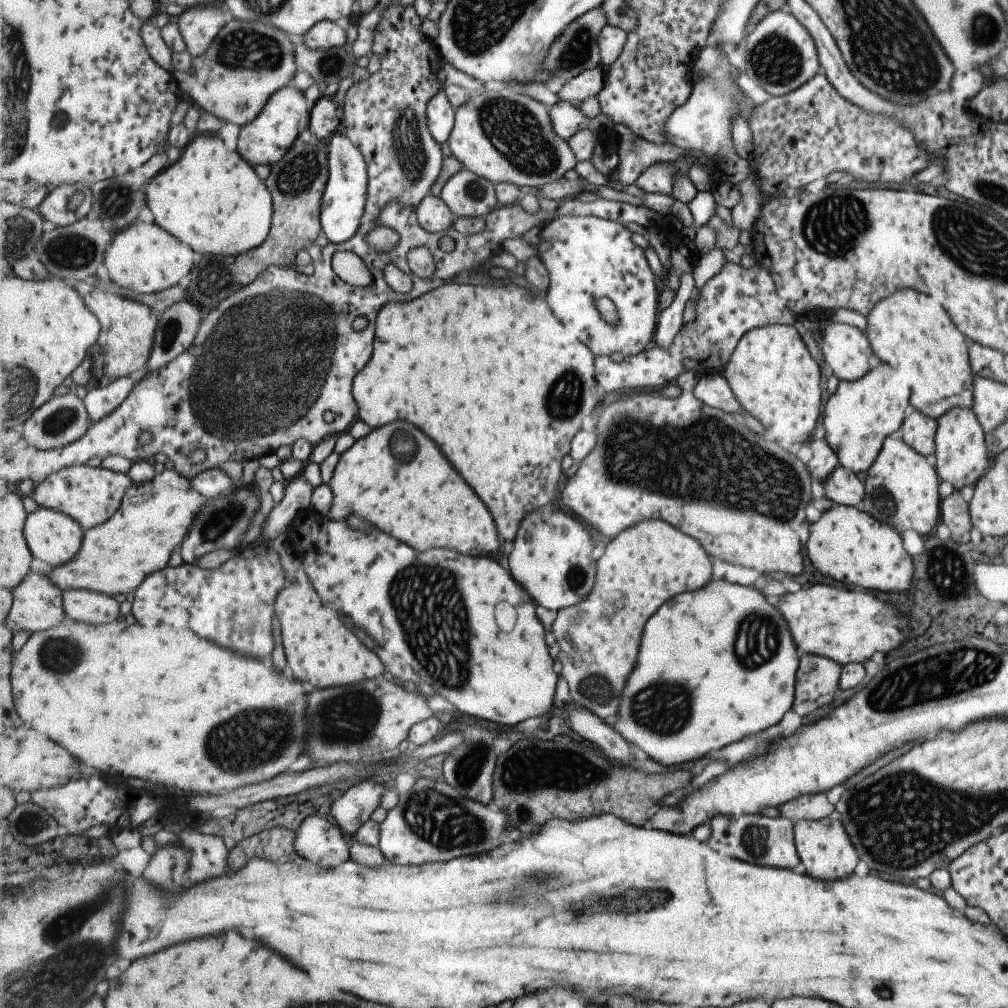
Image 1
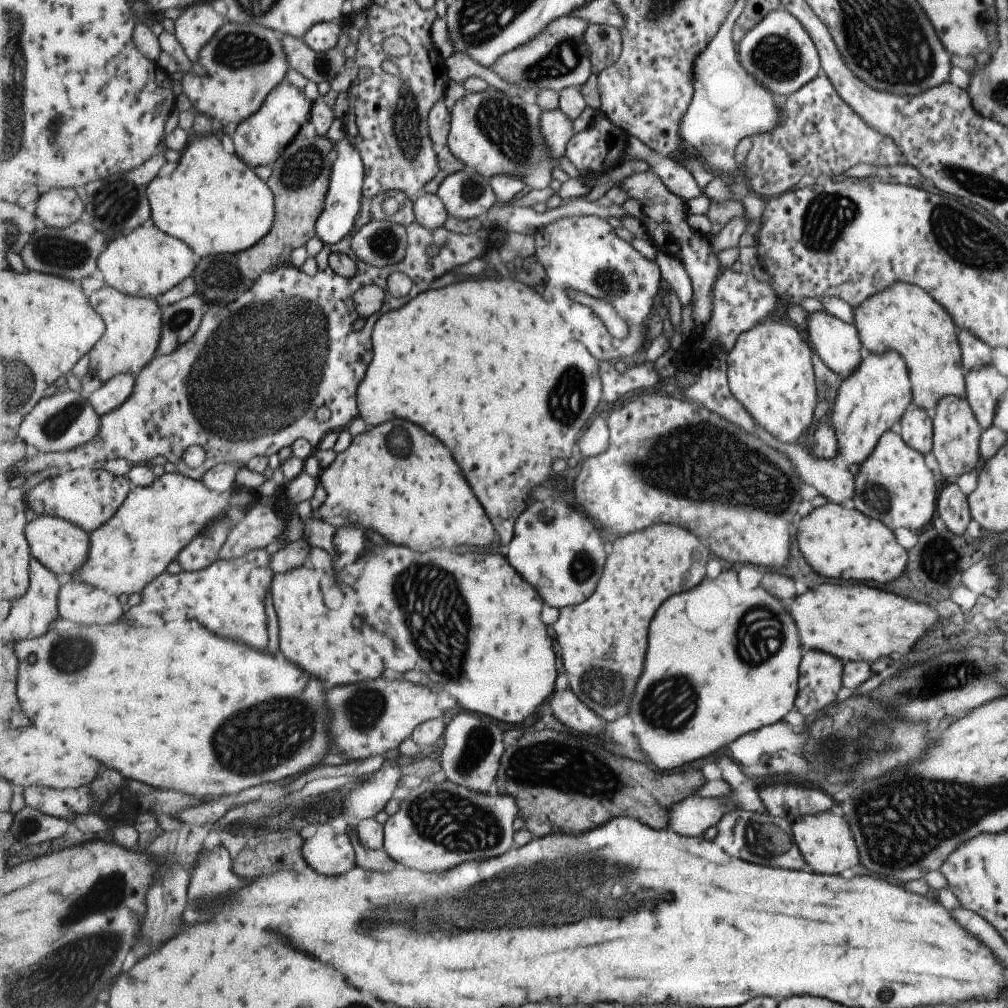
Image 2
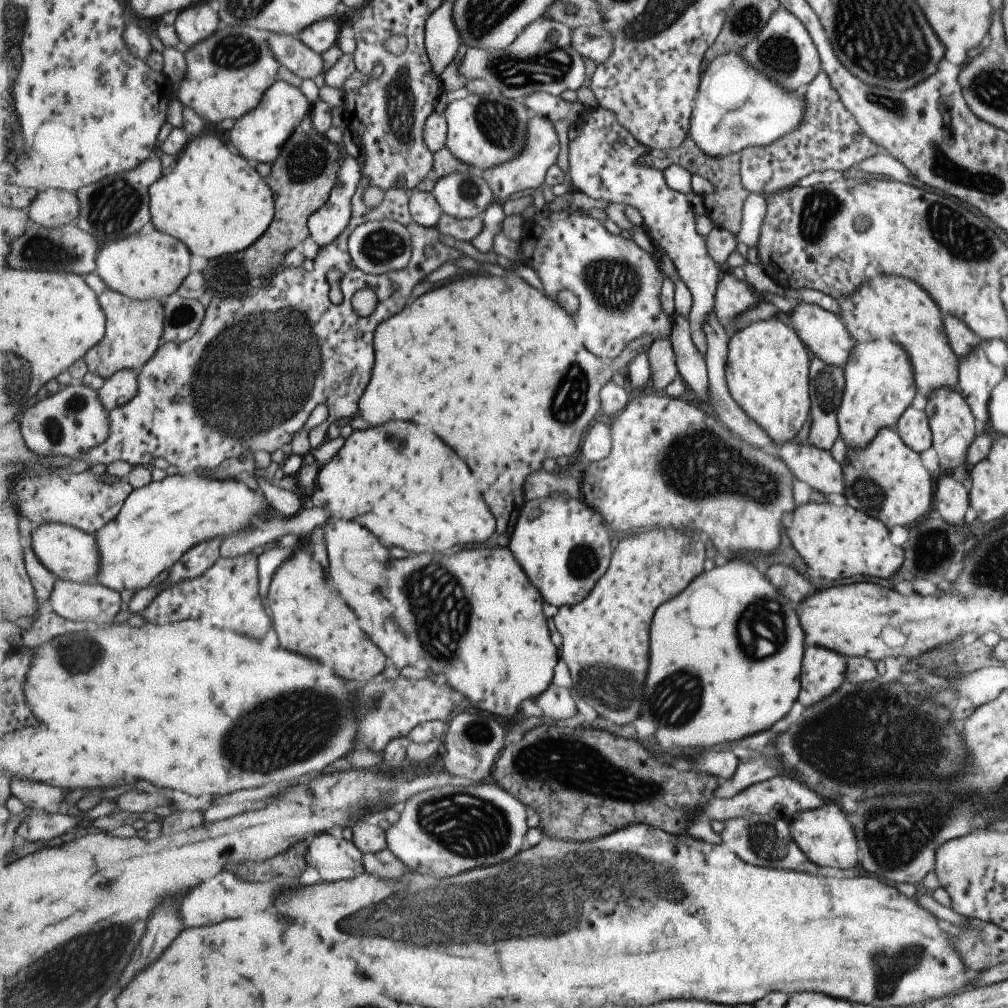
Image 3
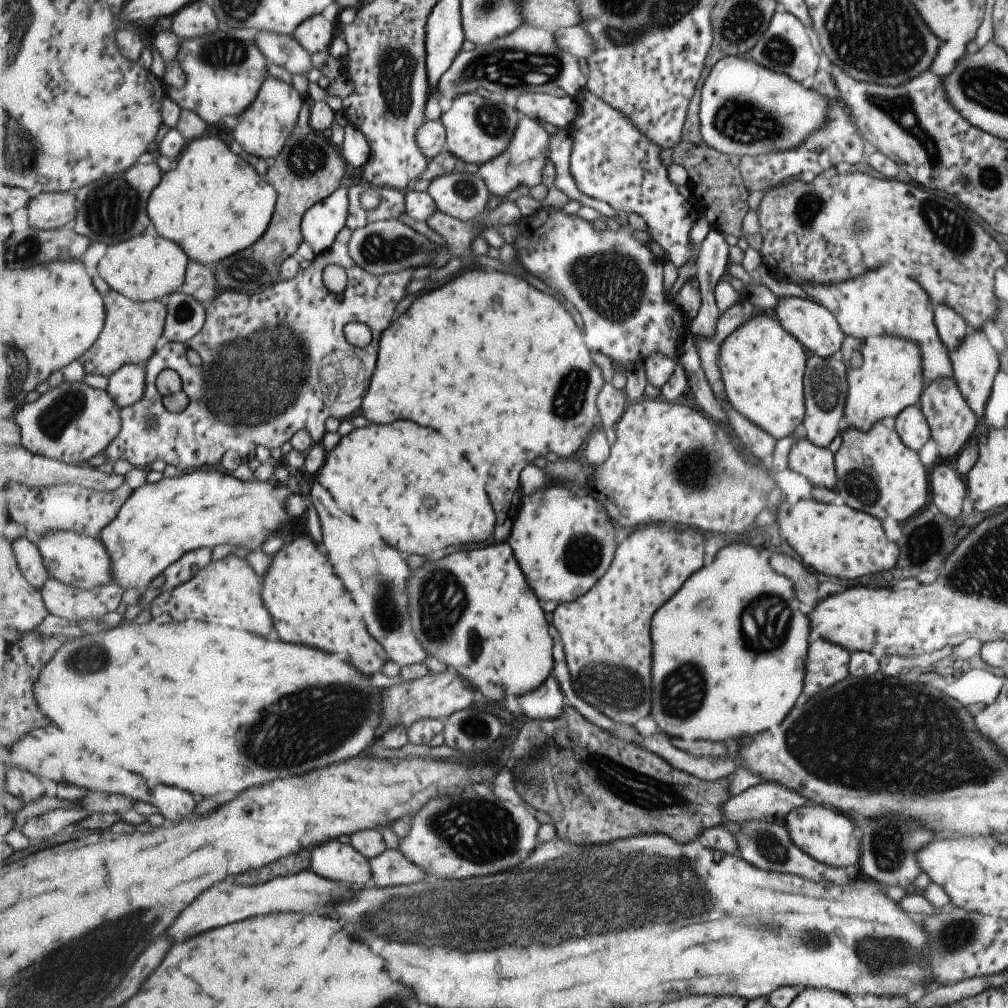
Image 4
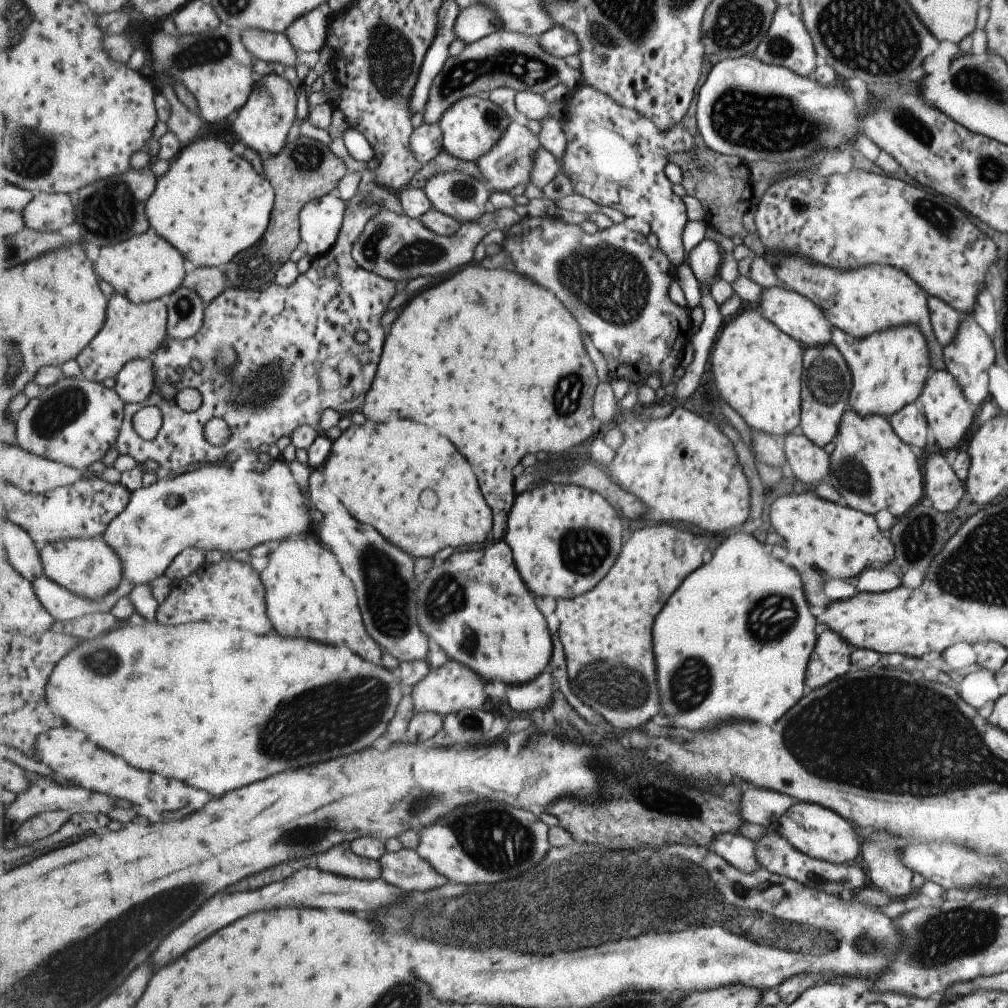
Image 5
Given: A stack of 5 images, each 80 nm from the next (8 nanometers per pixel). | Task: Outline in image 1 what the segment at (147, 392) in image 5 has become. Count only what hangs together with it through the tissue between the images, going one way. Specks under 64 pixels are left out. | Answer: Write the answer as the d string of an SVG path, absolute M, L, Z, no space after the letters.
M121 377L107 386L101 387L95 384L91 387L83 399L86 401L86 409L92 424L117 411L129 398L135 385L131 378Z

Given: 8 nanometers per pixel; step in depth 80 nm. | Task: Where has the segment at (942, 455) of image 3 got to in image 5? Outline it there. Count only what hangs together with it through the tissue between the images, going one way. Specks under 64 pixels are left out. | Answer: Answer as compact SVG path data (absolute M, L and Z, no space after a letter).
M933 371L927 376L926 382L916 401L921 410L927 426L931 429L935 444L946 455L952 454L953 448L963 440L967 428L972 424L973 416L977 412L967 400L965 400L959 384L955 383L946 371Z

